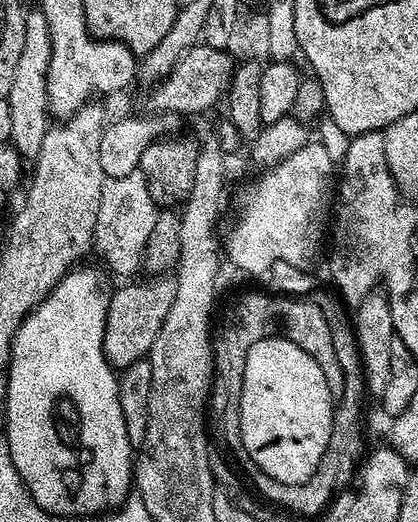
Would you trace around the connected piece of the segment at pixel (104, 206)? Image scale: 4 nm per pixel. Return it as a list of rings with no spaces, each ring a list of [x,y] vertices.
[[[132,169],[124,173],[122,177],[107,176],[103,183],[102,200],[99,202],[98,221],[93,231],[93,242],[97,252],[100,251],[105,261],[109,264],[107,270],[122,277],[131,278],[136,271],[139,272],[143,264],[146,241],[149,240],[150,232],[154,229],[159,210],[156,203],[150,197],[149,187],[146,185],[145,175],[139,169]]]

